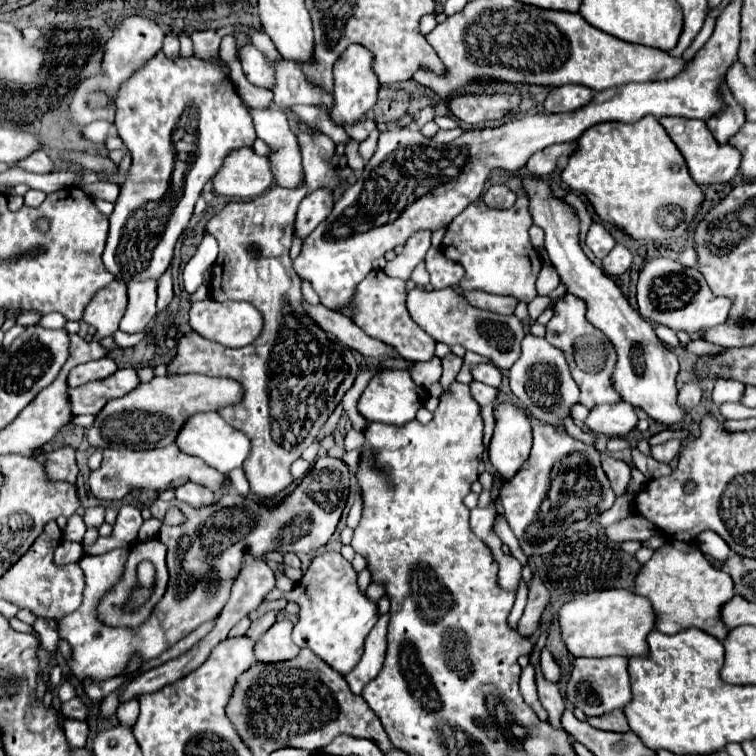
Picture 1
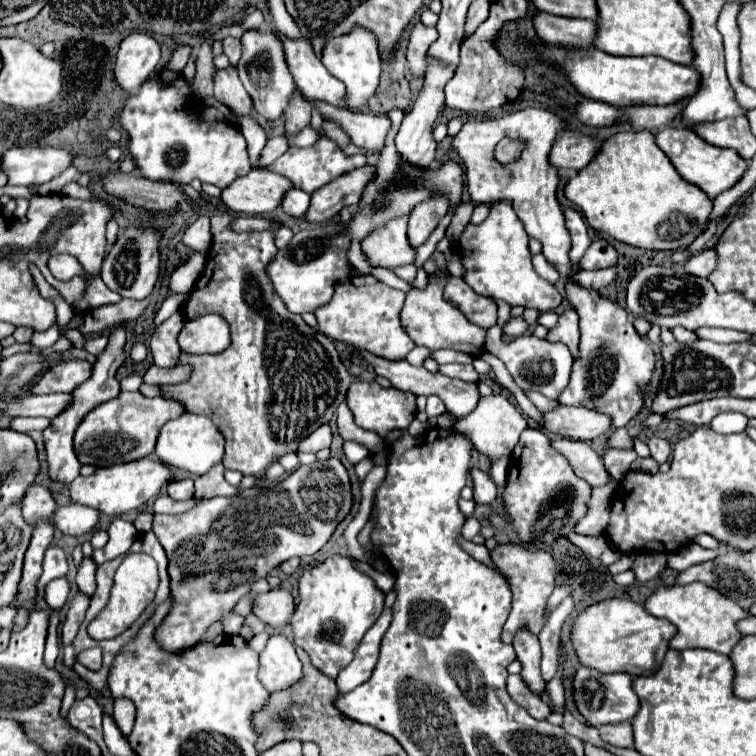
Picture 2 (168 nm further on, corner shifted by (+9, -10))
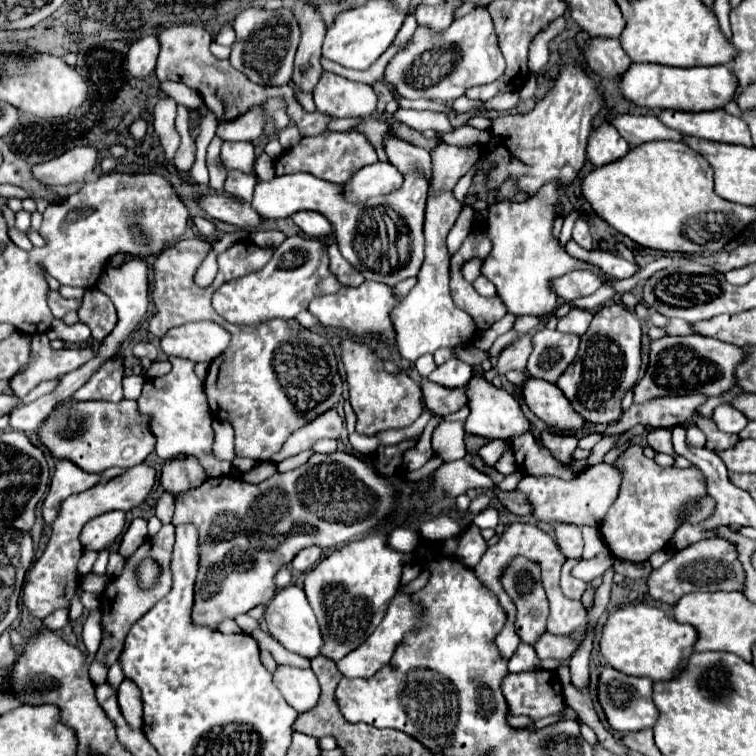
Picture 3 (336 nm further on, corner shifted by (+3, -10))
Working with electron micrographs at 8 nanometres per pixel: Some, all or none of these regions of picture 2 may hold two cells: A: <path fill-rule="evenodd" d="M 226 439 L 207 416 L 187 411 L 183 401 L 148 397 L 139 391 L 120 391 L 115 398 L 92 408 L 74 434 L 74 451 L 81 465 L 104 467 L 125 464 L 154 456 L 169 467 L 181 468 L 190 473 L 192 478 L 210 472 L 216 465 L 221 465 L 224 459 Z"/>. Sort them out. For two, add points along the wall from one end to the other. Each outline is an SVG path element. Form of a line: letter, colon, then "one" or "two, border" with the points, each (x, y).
A: two, border (186, 411), (179, 416), (169, 419), (160, 428), (156, 436), (154, 455)

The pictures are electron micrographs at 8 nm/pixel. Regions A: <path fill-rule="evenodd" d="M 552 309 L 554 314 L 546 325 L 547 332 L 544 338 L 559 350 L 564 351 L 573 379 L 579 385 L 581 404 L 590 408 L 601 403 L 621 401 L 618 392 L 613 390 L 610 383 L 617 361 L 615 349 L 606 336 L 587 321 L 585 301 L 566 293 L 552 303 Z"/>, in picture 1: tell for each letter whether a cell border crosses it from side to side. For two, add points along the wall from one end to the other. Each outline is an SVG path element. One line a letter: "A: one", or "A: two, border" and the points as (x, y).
A: one

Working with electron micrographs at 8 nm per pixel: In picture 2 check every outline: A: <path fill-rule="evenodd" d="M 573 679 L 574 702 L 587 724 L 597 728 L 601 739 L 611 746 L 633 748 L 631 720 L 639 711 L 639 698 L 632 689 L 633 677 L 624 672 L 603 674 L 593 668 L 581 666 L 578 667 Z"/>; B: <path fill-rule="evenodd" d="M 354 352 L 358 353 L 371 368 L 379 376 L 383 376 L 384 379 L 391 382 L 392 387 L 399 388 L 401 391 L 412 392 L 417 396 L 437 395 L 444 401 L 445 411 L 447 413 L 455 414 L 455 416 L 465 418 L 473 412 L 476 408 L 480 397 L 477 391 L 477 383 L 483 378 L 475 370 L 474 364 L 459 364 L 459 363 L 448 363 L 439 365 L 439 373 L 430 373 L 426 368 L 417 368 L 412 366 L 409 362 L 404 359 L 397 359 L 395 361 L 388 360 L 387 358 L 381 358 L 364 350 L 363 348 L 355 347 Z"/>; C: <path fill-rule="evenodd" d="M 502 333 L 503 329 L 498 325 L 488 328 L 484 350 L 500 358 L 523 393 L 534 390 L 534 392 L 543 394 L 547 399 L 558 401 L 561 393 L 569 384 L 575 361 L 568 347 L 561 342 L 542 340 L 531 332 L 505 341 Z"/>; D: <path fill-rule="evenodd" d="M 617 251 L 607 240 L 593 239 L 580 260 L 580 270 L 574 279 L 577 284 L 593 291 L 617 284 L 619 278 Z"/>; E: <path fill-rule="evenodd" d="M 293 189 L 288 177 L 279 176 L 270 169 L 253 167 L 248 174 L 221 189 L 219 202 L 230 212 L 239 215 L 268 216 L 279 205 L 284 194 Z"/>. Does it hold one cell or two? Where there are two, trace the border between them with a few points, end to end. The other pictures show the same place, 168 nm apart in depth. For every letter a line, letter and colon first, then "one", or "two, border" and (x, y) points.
A: two, border (630, 721), (604, 723), (597, 728)
B: two, border (439, 373), (458, 379), (476, 384)
C: one
D: two, border (617, 265), (612, 264), (607, 267), (590, 270), (580, 269)
E: one

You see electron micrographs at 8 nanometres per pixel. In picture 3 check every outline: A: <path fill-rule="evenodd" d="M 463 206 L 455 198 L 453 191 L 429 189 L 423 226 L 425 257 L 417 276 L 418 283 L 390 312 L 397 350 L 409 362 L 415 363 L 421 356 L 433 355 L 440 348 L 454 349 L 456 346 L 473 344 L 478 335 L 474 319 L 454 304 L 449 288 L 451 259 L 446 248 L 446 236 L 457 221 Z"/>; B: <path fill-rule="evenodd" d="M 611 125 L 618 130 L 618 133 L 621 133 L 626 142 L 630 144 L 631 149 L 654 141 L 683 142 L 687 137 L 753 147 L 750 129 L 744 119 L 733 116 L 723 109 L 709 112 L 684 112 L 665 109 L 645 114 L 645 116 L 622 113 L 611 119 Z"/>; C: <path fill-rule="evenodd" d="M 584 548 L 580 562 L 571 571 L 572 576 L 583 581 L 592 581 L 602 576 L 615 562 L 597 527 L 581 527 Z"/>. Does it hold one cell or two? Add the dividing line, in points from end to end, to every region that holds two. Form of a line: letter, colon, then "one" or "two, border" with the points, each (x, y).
A: one
B: two, border (655, 112), (656, 116), (665, 125), (679, 130), (686, 137)
C: two, border (608, 551), (603, 550), (592, 557), (581, 559)

